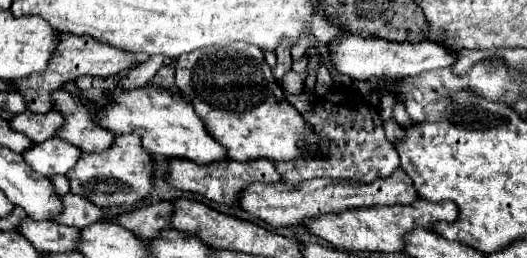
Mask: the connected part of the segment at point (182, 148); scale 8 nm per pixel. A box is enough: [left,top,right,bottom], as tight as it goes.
[96,86,228,164]

